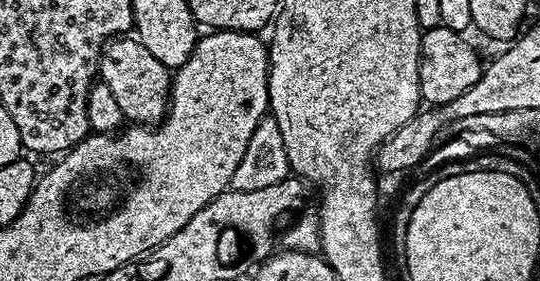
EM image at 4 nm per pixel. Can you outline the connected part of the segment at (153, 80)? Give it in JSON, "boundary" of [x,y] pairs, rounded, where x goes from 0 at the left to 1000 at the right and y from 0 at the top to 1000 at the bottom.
{"boundary":[[[211,135],[198,153],[189,192],[185,285],[200,306],[200,320],[207,320],[228,416],[243,445],[291,445],[313,388],[317,246],[307,242],[296,206],[274,192],[270,167],[254,135]]]}

